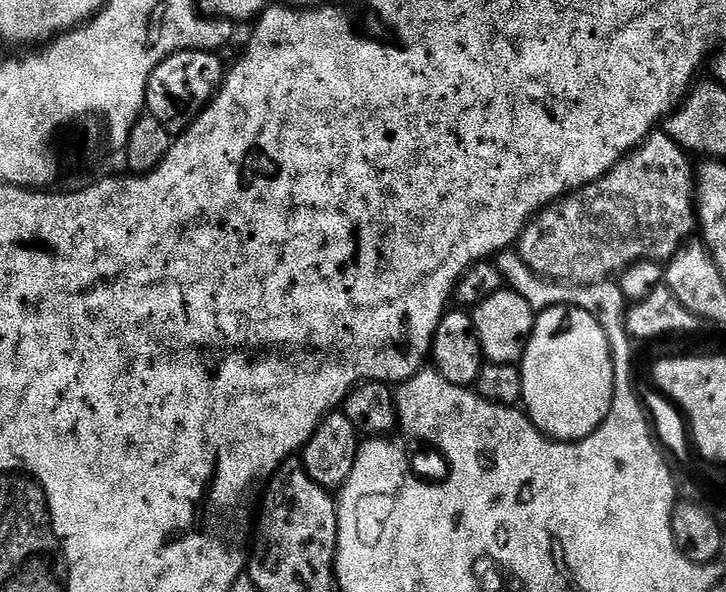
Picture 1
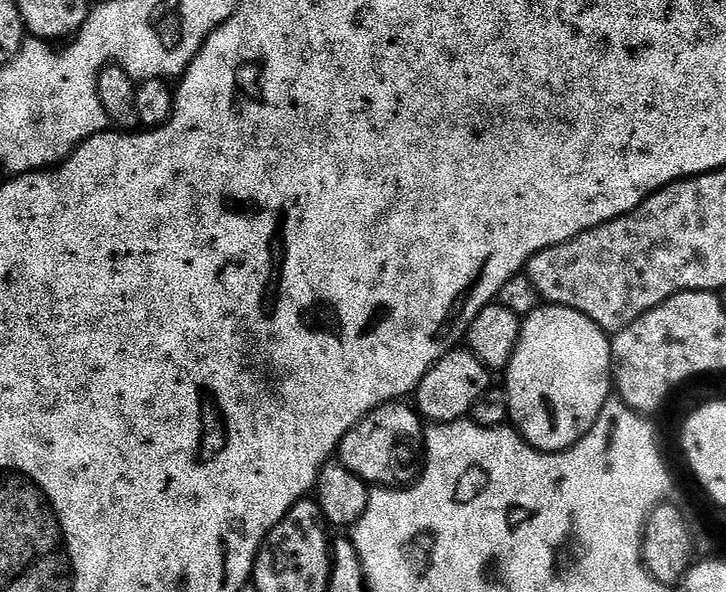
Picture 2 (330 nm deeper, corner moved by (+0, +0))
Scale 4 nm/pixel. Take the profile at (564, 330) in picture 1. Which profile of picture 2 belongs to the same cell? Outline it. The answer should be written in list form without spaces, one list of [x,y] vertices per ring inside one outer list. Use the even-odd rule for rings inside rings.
[[[557,304],[541,306],[533,310],[529,316],[523,317],[520,326],[518,346],[510,358],[510,362],[506,369],[506,375],[508,375],[506,391],[508,393],[508,401],[510,402],[510,414],[508,415],[508,418],[511,427],[519,432],[520,436],[531,448],[536,448],[539,452],[564,452],[568,448],[573,448],[573,446],[575,446],[577,442],[595,426],[596,419],[600,417],[600,411],[604,408],[604,403],[613,395],[612,345],[605,332],[590,318],[586,318],[586,314],[582,314],[578,310],[559,308]]]

